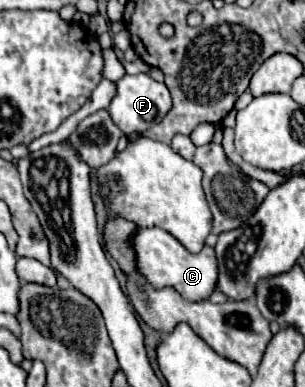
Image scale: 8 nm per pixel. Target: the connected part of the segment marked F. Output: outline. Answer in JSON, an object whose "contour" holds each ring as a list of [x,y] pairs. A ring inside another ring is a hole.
{"contour":[[[126,74],[124,78],[120,78],[116,82],[118,92],[112,100],[112,104],[108,106],[108,112],[112,116],[112,120],[116,122],[116,126],[126,134],[134,134],[134,132],[144,132],[148,128],[152,128],[154,124],[158,124],[172,108],[172,96],[166,88],[164,82],[156,82],[150,74],[136,74],[130,76]]]}

